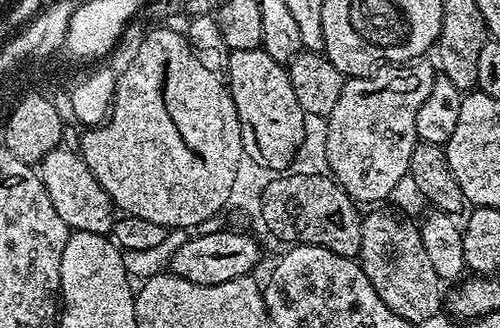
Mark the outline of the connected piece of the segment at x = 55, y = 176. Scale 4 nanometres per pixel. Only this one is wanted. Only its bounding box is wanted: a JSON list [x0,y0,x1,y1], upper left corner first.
[38,147,114,233]

